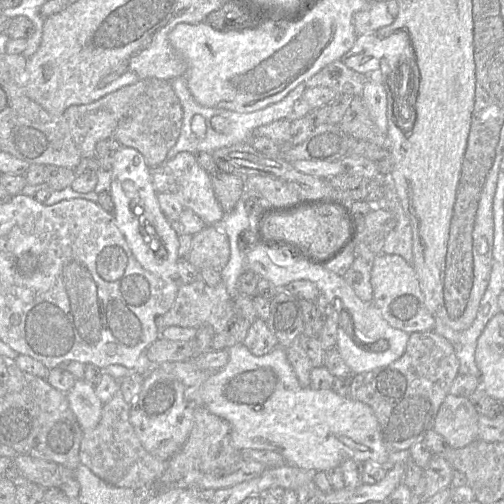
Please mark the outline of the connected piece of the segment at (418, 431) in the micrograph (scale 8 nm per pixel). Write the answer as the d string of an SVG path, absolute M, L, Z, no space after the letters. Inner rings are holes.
M434 331L414 332L409 334L406 350L398 360L354 375L349 397L371 407L390 453L407 451L433 429L438 410L458 374L459 360L448 340Z

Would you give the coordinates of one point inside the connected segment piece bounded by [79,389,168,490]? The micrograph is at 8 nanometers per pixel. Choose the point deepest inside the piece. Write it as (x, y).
(112, 451)

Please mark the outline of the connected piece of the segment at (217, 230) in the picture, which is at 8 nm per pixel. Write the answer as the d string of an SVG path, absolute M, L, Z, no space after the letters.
M206 226L199 233L193 235L188 254L188 261L198 270L211 268L221 271L230 258L230 243L227 235L219 226Z

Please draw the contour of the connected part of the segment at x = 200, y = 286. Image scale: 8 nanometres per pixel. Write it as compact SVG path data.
M198 278L192 283L179 285L174 304L167 313L157 319L156 324L160 332L169 326L198 329L201 326L209 325L215 333L220 333L234 314L233 298L230 297L224 283L220 282L212 287Z

